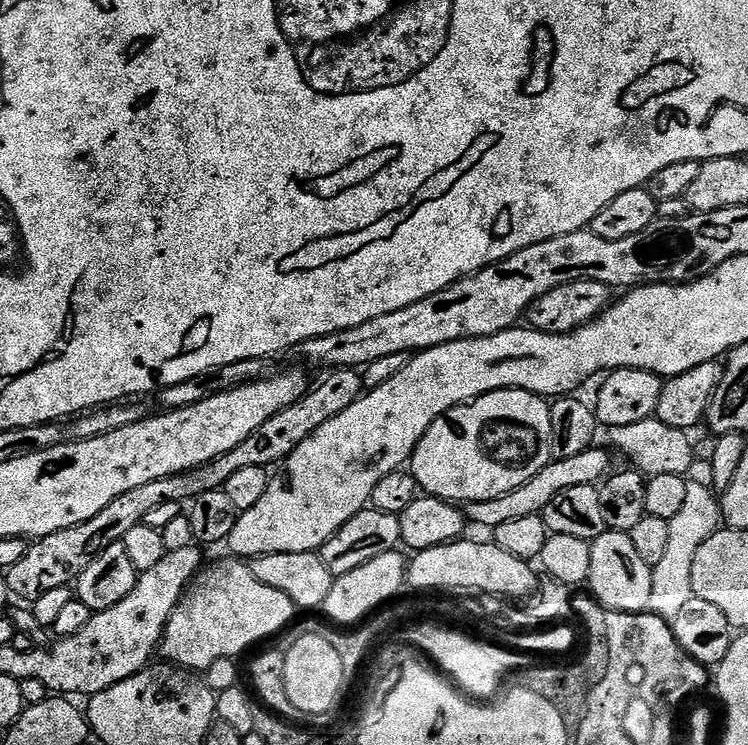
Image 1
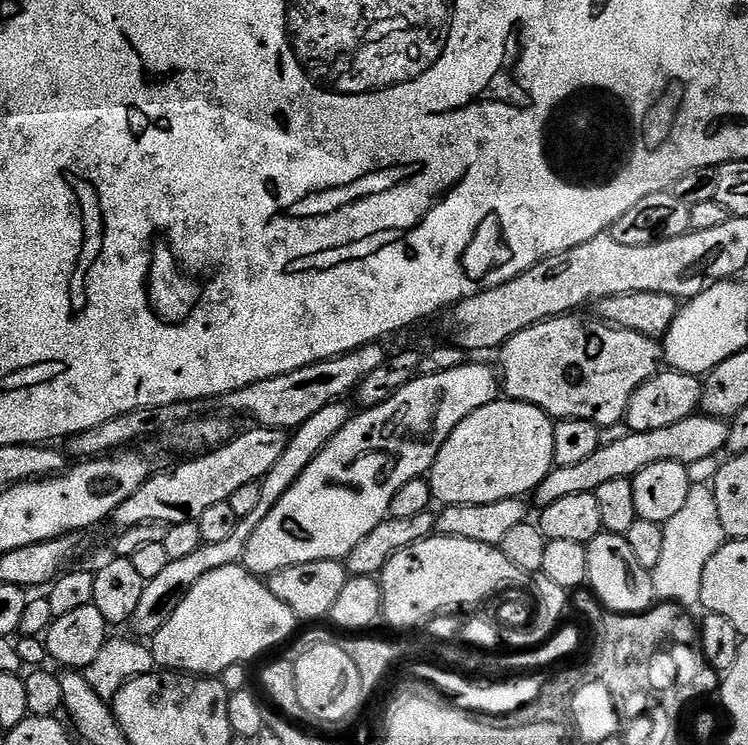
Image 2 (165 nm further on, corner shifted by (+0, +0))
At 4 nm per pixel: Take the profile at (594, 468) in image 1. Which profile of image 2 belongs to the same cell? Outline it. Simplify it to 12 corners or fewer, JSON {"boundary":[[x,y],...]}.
{"boundary":[[697,414],[601,443],[553,467],[537,509],[631,480],[654,462],[695,466],[728,447],[728,424]]}

